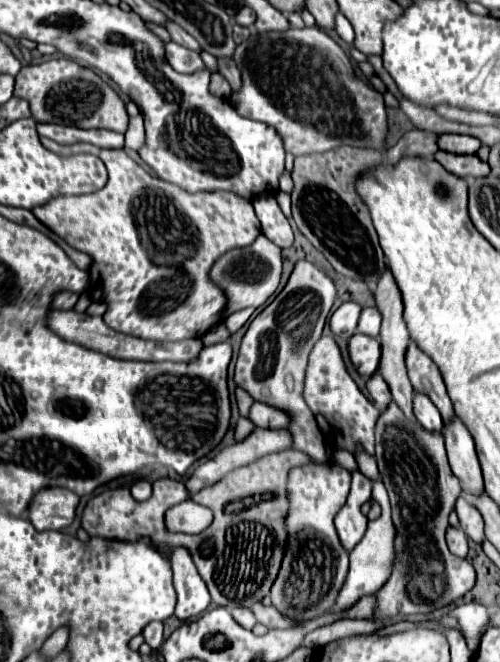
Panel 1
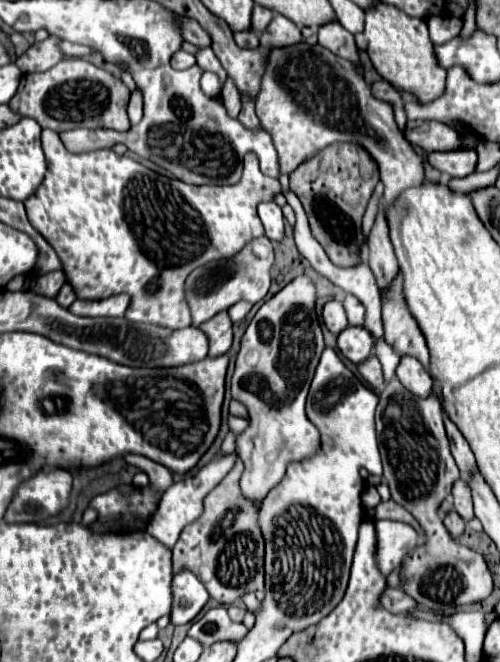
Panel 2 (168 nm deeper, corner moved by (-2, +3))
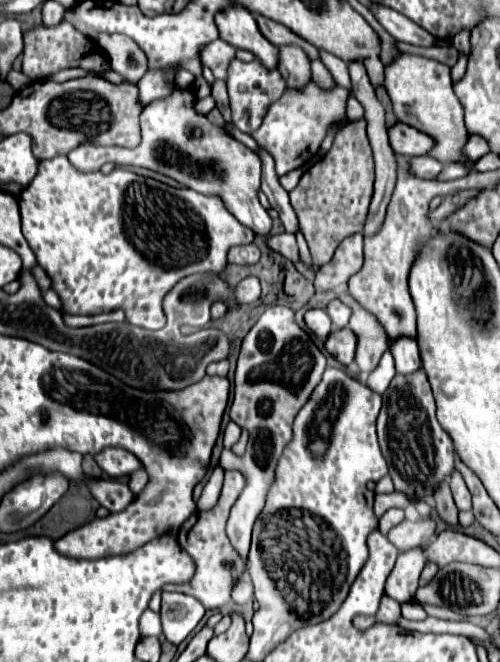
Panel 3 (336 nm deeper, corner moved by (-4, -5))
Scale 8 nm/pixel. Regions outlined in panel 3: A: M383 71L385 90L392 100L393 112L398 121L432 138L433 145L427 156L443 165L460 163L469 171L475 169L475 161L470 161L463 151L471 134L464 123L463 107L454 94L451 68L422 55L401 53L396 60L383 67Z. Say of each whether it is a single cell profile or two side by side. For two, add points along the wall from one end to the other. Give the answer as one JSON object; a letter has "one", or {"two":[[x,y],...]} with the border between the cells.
{"A":"one"}

